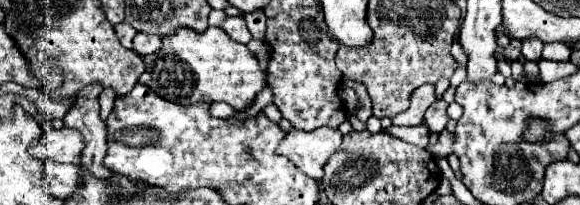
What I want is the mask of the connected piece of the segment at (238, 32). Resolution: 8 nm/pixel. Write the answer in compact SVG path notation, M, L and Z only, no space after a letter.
M227 17L221 27L223 27L223 31L231 39L235 39L239 43L249 43L253 39L251 33L249 33L249 29L247 29L247 25L245 25L245 19L243 17Z

